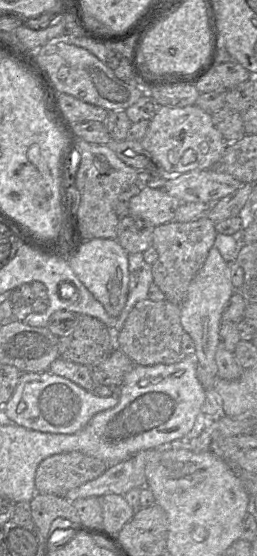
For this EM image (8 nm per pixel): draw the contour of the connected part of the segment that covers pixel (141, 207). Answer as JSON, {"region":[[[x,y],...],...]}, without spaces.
{"region":[[[142,187],[129,201],[129,215],[141,218],[147,228],[171,222],[180,202],[163,189]]]}

